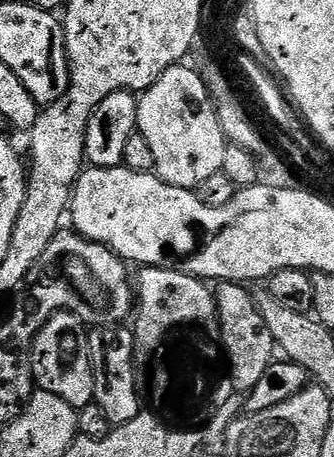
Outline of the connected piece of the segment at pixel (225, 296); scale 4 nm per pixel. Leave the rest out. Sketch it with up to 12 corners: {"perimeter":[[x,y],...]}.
{"perimeter":[[251,289],[214,292],[235,393],[249,393],[276,349]]}

